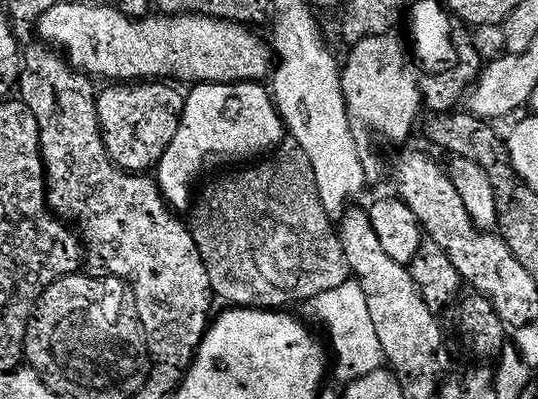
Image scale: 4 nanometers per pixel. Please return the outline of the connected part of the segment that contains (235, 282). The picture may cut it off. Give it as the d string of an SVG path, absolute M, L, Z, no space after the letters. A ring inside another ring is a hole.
M283 139L282 143L273 149L269 155L246 167L250 166L251 168L246 168L243 172L234 172L231 176L224 177L223 180L214 180L202 193L199 191L193 201L192 211L188 216L188 227L194 236L196 246L200 250L200 258L204 258L204 266L208 270L208 278L215 297L219 301L224 300L226 301L224 303L232 306L282 310L289 307L288 304L304 300L305 302L311 302L318 295L333 290L336 286L341 286L346 280L351 279L352 273L348 266L348 258L344 258L344 246L340 242L330 213L324 210L320 190L316 186L316 174L312 174L312 162L308 162L308 154L304 154L302 147L295 140Z

